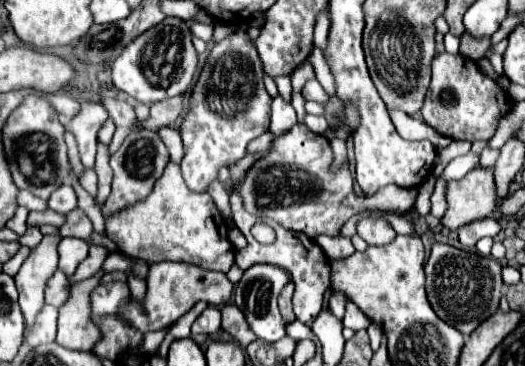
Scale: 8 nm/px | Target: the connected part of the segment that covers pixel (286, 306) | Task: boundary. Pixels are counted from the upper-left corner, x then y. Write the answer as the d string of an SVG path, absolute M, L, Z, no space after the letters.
M286 284L286 288L280 292L280 312L284 322L292 322L296 318L292 312L292 292L294 292L294 284Z

